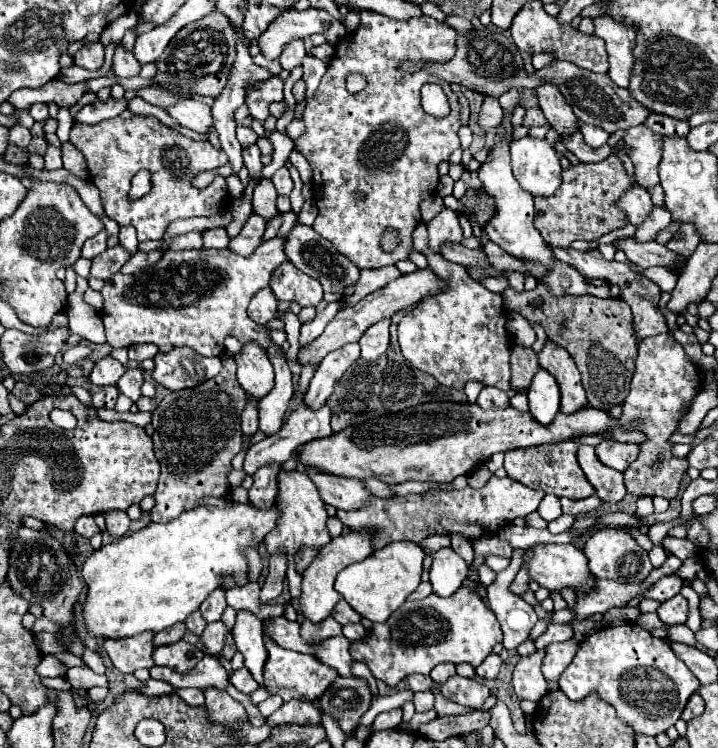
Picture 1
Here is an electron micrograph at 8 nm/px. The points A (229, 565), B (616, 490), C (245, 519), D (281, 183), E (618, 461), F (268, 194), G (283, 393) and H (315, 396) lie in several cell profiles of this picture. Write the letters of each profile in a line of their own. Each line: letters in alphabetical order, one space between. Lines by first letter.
A C
B
D
E
F
G
H

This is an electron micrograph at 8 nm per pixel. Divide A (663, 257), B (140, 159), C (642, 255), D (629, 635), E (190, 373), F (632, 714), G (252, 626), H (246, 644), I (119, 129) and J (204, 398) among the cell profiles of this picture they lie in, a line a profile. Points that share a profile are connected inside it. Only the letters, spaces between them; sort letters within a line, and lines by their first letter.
A C
B I
D F
E
G H
J

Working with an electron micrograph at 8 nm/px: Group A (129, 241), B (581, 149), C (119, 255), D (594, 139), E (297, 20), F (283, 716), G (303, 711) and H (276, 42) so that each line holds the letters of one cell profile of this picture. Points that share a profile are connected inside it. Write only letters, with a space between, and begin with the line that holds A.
A
B
C
D
E H
F G

